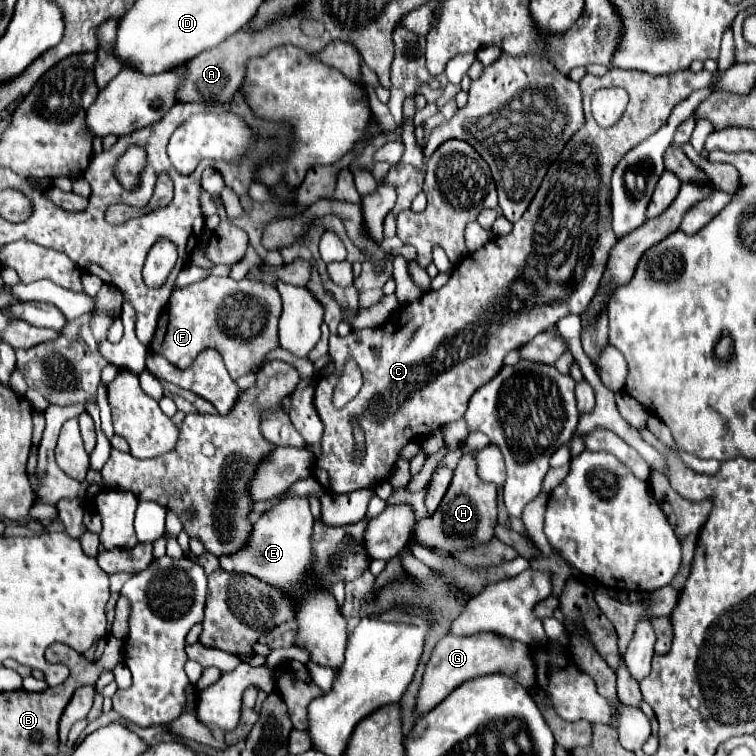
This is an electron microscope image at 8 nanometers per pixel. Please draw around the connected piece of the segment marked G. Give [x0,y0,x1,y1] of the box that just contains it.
[415,633,535,715]

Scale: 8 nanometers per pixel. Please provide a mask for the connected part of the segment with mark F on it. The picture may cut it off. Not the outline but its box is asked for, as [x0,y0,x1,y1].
[151,277,281,381]

